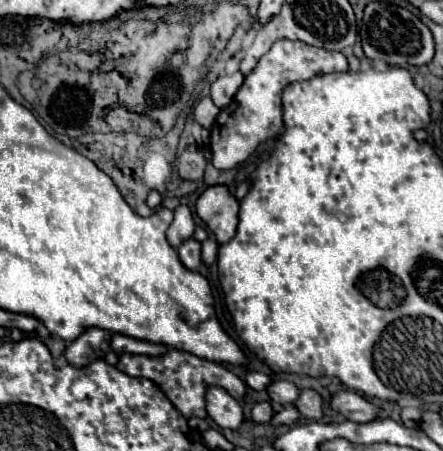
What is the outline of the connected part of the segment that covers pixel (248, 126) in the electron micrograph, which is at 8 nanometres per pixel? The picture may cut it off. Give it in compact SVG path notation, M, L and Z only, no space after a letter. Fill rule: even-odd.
M280 39L258 61L256 69L244 79L236 97L228 107L220 111L216 123L210 129L212 165L216 169L234 169L244 163L260 143L276 137L282 131L282 89L294 81L306 81L322 73L348 71L348 59L342 53L318 49L302 41Z

